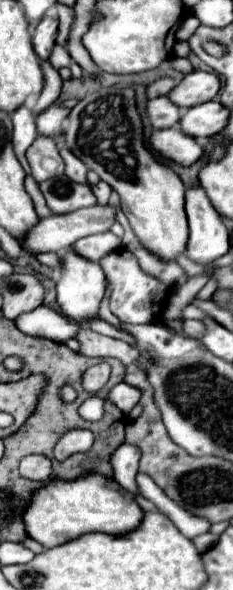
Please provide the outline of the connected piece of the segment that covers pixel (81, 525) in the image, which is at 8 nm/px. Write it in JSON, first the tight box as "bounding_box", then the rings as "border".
{"bounding_box":[24,474,144,548],"border":[[[88,474],[72,482],[52,480],[46,488],[38,490],[28,510],[24,512],[24,524],[28,536],[38,540],[46,548],[54,548],[90,532],[128,534],[140,526],[142,516],[144,510],[136,504],[134,496],[128,490],[100,474]]]}

